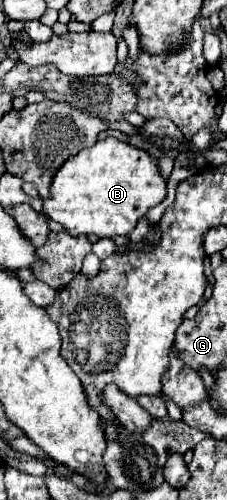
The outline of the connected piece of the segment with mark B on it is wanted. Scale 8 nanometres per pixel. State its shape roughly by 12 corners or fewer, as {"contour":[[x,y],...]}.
{"contour":[[109,136],[59,168],[43,210],[71,236],[129,234],[167,180]]}

